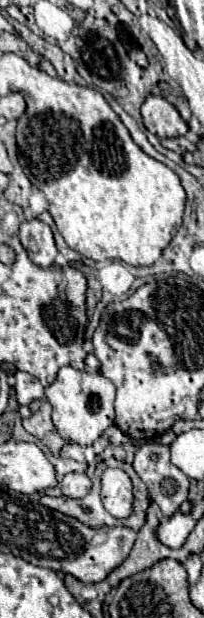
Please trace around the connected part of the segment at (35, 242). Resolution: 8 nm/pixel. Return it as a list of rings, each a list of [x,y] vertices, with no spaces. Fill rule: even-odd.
[[[33,185],[33,193],[29,195],[29,205],[22,207],[22,209],[28,221],[25,221],[25,223],[21,225],[19,239],[21,239],[23,247],[27,249],[27,253],[29,253],[29,259],[31,259],[35,265],[39,265],[39,267],[49,267],[49,265],[53,265],[55,255],[57,255],[57,243],[55,247],[55,241],[53,241],[53,236],[55,239],[55,235],[51,233],[51,230],[53,232],[51,225],[55,225],[55,222],[49,213],[47,197],[45,197],[45,194],[40,189],[37,189],[37,187]],[[39,193],[41,193],[41,197],[43,197],[45,203],[47,203],[47,207],[45,207],[43,213],[37,213],[37,211],[31,209],[31,199],[33,199],[35,195],[39,195]],[[36,214],[38,215],[38,219],[35,219]],[[45,217],[49,217],[49,219],[45,219]],[[43,222],[47,222],[48,225]]]

